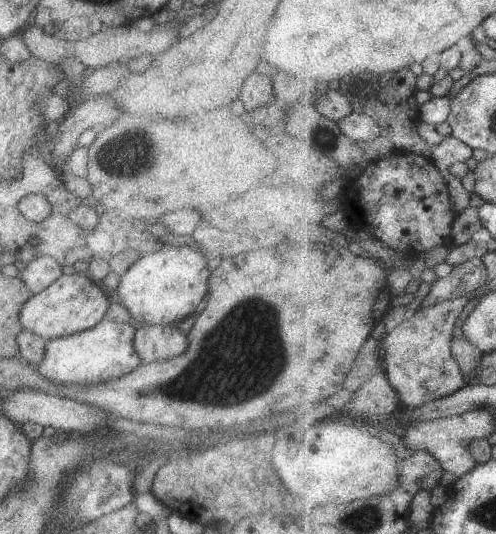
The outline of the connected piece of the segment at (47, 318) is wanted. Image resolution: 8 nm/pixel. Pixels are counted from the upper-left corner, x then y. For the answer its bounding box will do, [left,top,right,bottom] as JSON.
[18,273,109,339]

